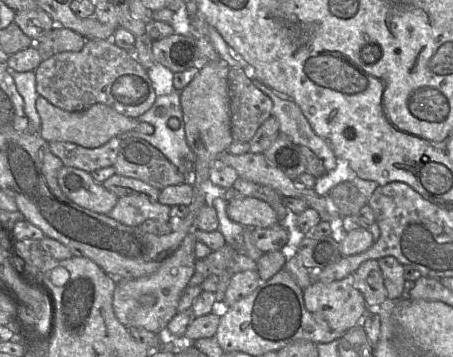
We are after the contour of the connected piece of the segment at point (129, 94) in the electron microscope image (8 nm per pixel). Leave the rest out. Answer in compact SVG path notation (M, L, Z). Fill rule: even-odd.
M87 39L78 52L61 52L42 60L34 73L37 93L65 111L83 111L95 104L105 104L137 118L151 108L157 97L147 69L111 39Z

